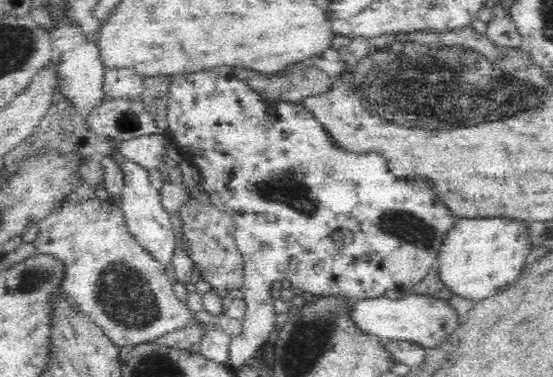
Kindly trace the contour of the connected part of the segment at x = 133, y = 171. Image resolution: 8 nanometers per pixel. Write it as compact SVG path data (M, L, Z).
M116 152L114 155L123 165L124 190L119 197L129 231L132 236L154 257L163 267L172 266L176 254L177 238L171 223L170 213L162 206L161 192L155 188L148 170L130 162Z

